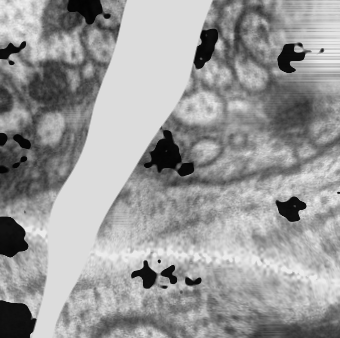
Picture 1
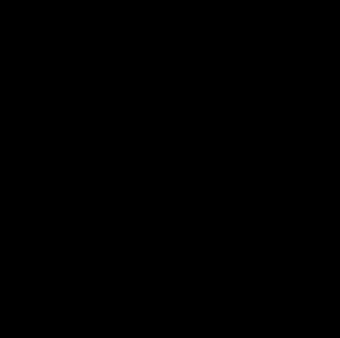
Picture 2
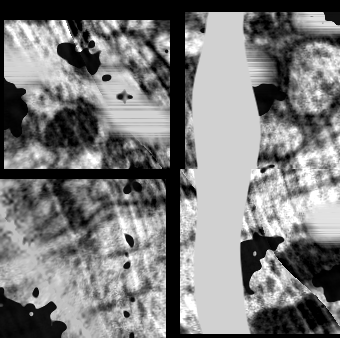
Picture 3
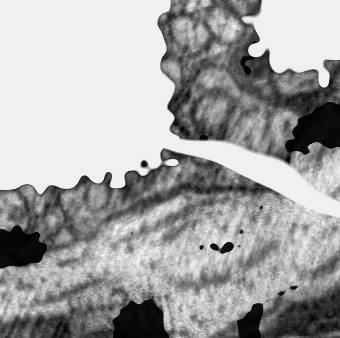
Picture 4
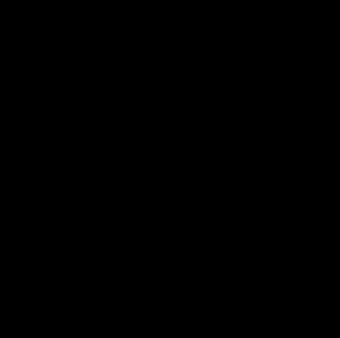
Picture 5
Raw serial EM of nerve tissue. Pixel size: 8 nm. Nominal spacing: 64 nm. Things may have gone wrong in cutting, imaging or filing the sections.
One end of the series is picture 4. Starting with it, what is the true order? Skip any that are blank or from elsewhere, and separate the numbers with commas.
4, 3, 1

